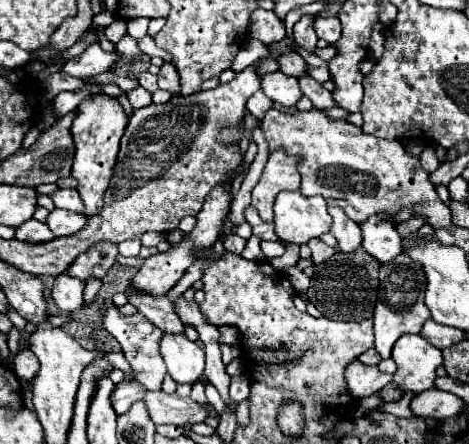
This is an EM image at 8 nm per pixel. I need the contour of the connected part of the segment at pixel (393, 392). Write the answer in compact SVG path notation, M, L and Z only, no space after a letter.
M387 385L387 387L383 387L383 389L379 391L379 397L381 397L383 401L399 401L399 399L403 397L403 391L401 391L401 387L397 387L397 385Z

